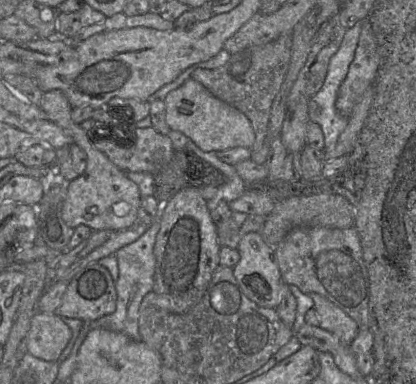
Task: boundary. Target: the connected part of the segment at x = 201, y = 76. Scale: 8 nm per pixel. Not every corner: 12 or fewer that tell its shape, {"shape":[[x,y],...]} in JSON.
{"shape":[[292,32],[191,79],[249,119],[252,153],[291,59]]}

